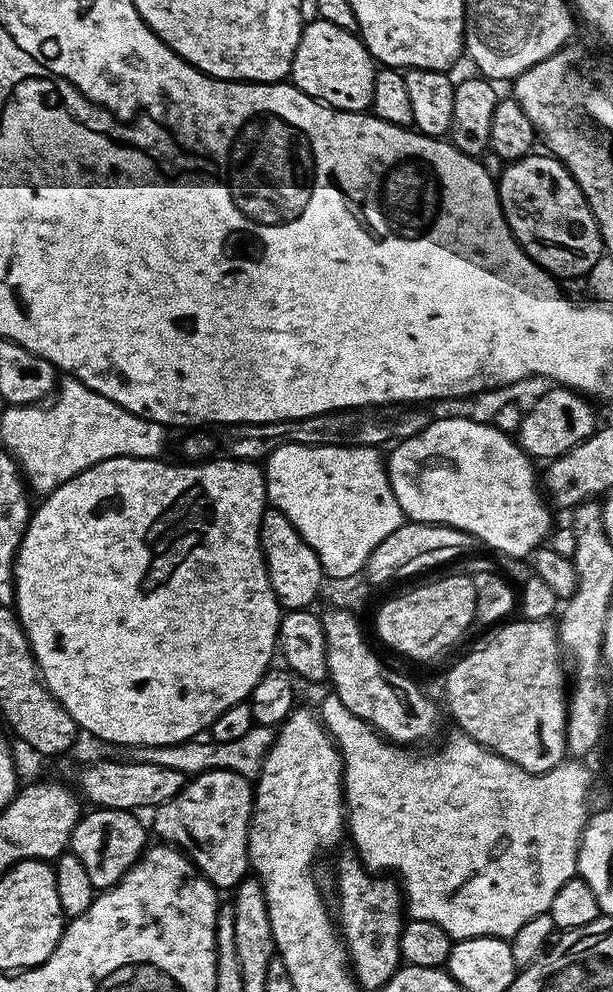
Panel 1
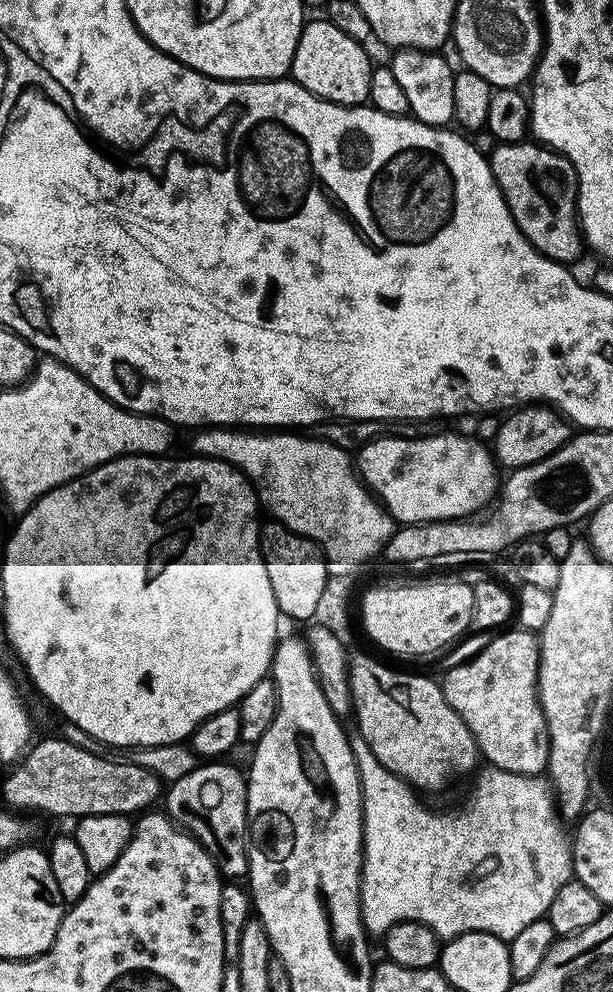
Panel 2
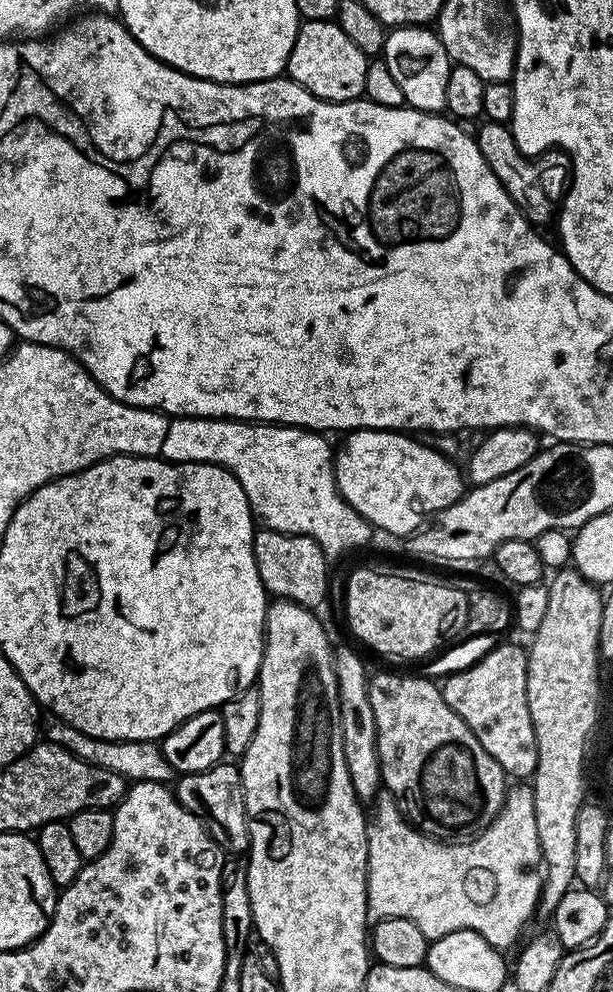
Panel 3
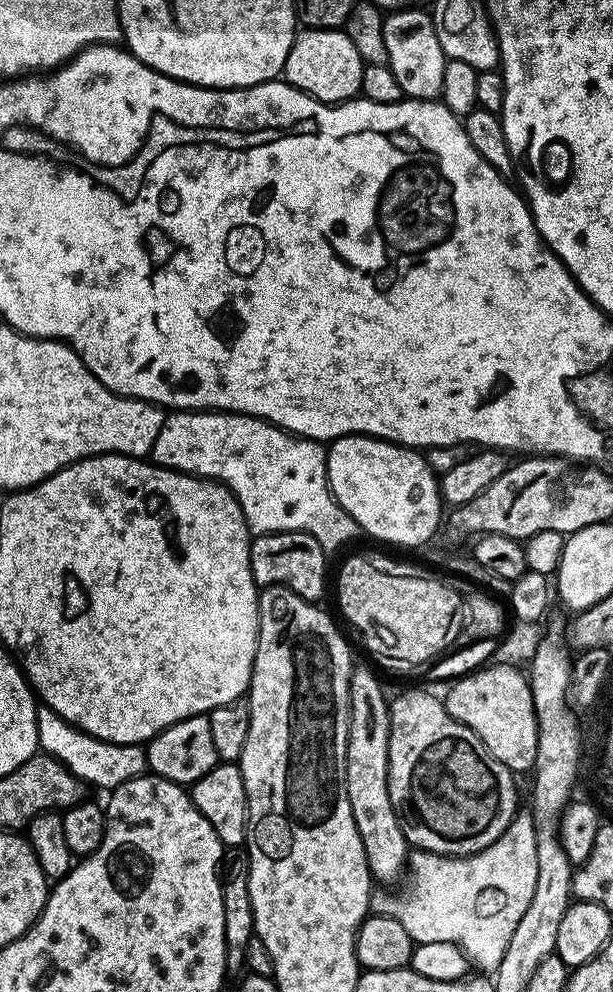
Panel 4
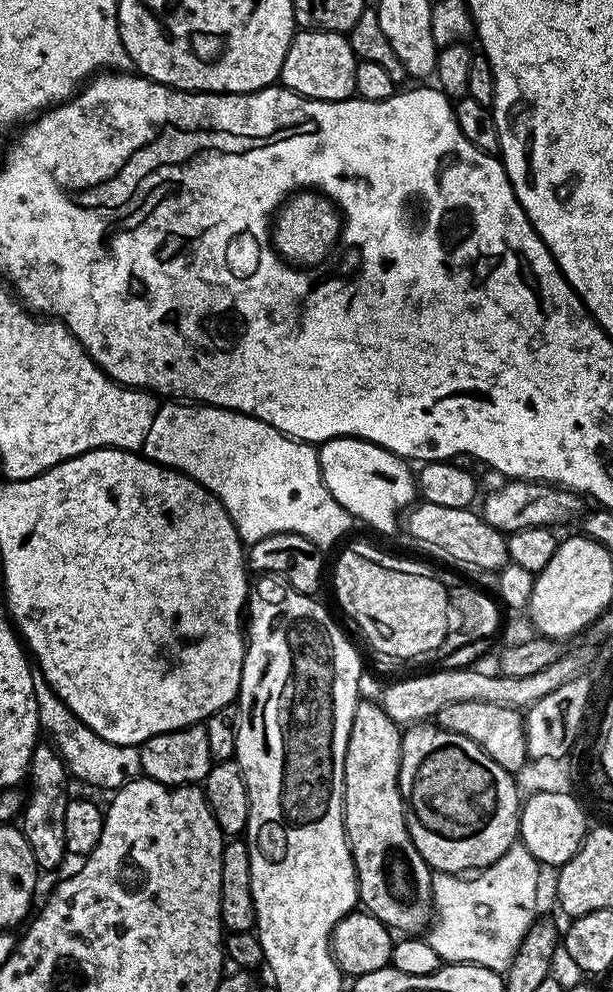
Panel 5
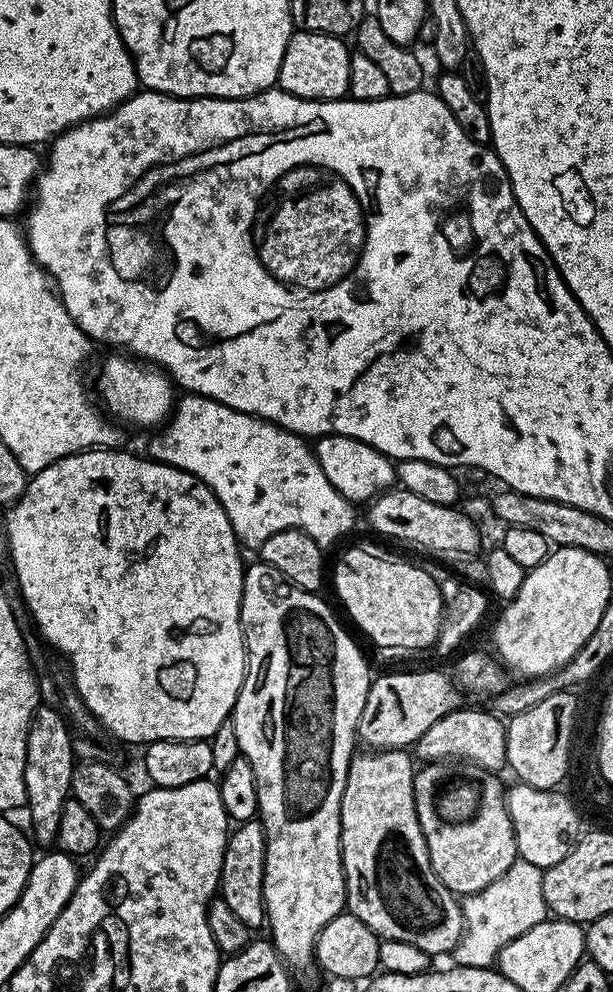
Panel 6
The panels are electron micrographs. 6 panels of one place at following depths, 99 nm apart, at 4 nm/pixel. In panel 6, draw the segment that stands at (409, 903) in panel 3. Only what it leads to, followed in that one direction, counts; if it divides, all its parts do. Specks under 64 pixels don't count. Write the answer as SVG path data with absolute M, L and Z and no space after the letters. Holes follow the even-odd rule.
M517 859L486 890L463 897L464 934L456 944L455 963L461 968L486 968L495 965L500 949L505 948L514 938L526 934L534 926L549 919L546 898L542 894L544 869L530 862Z

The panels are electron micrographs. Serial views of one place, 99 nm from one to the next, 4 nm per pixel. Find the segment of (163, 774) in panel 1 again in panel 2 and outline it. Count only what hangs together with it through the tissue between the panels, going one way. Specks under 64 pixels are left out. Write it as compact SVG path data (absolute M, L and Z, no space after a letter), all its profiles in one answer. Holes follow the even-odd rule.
M63 738L55 739L37 739L5 778L4 800L9 809L21 814L45 812L48 816L71 818L94 814L128 816L132 812L151 809L159 796L161 799L162 781L150 770L127 759L111 760L100 752L87 752L82 746L74 746L74 742L66 742Z

